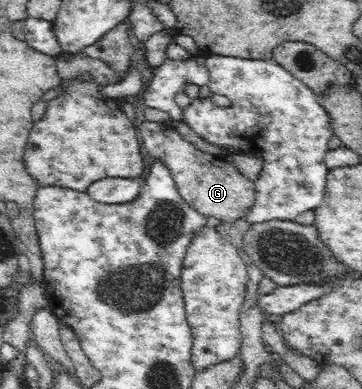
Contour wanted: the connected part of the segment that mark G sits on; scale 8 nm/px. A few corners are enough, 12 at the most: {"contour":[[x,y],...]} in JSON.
{"contour":[[170,126],[137,128],[179,196],[204,217],[243,219],[255,183]]}

